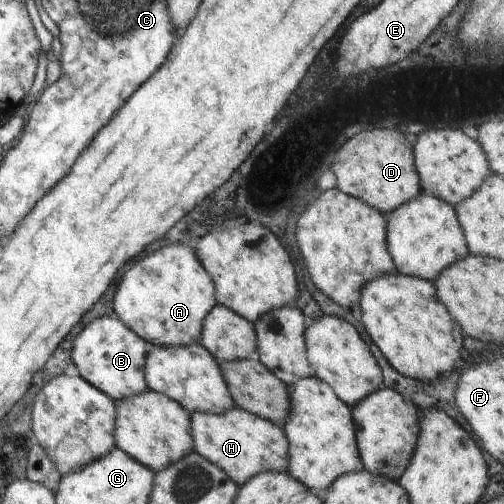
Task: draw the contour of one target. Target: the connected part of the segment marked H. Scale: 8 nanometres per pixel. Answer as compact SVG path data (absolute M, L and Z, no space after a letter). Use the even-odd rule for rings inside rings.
M233 407L222 415L194 411L190 413L194 450L226 472L238 485L267 470L287 472L289 444L283 428L274 422Z

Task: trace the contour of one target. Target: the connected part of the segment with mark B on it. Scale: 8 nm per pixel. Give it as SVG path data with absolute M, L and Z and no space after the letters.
M104 316L88 322L82 328L73 340L71 357L80 377L116 402L148 390L143 376L148 348L148 343L127 328L116 316Z

